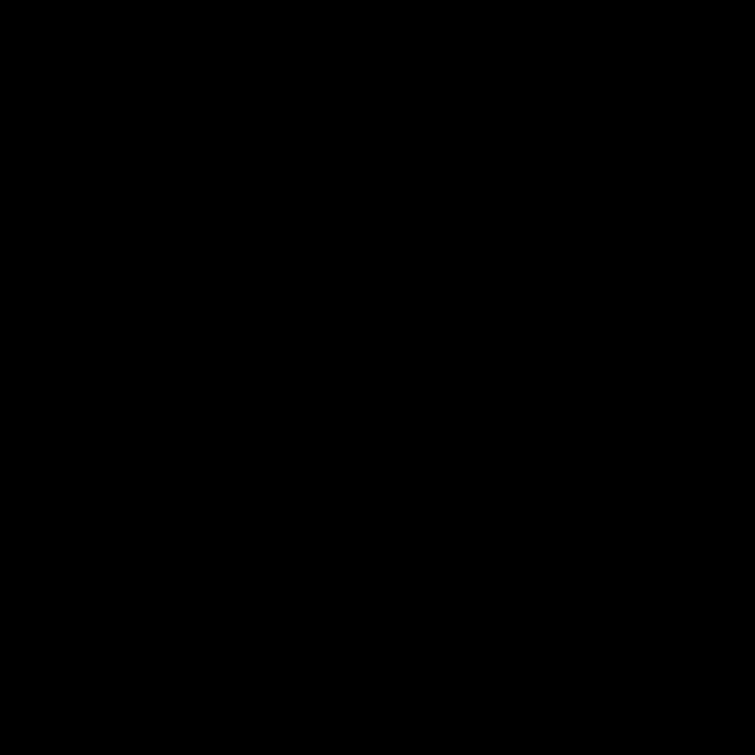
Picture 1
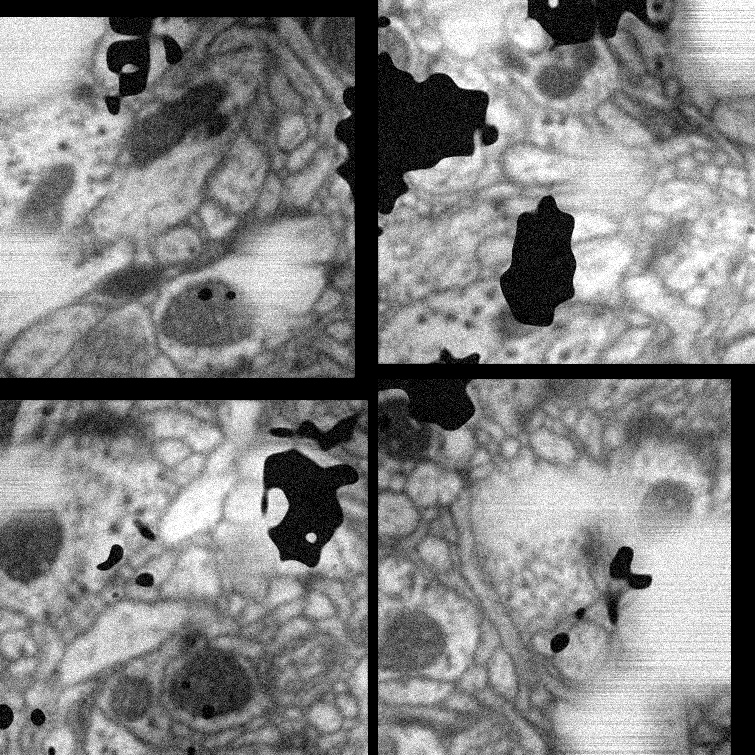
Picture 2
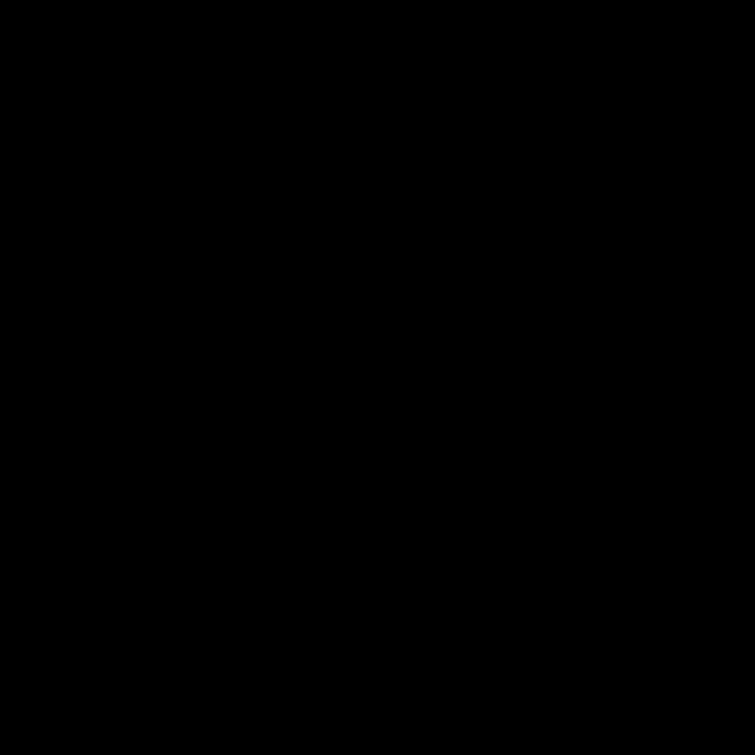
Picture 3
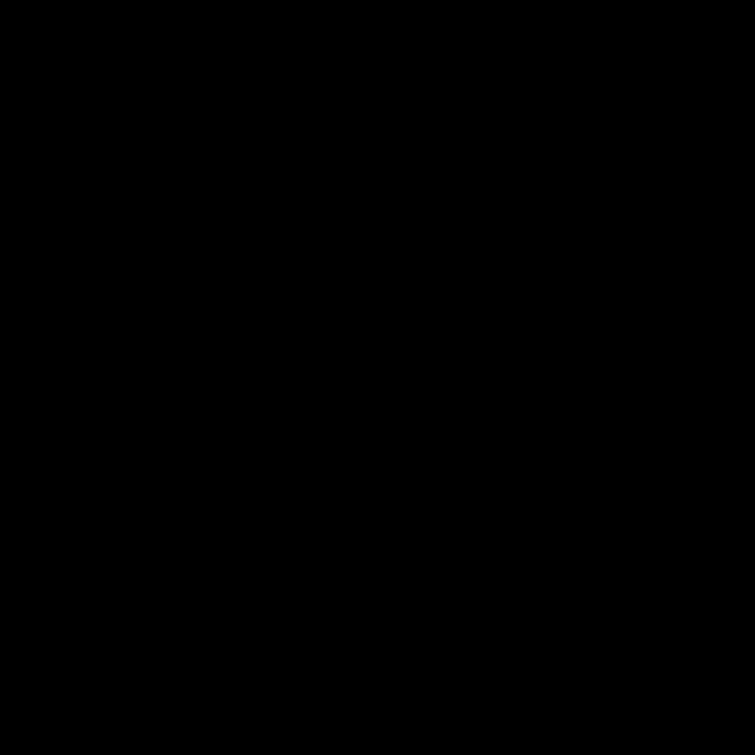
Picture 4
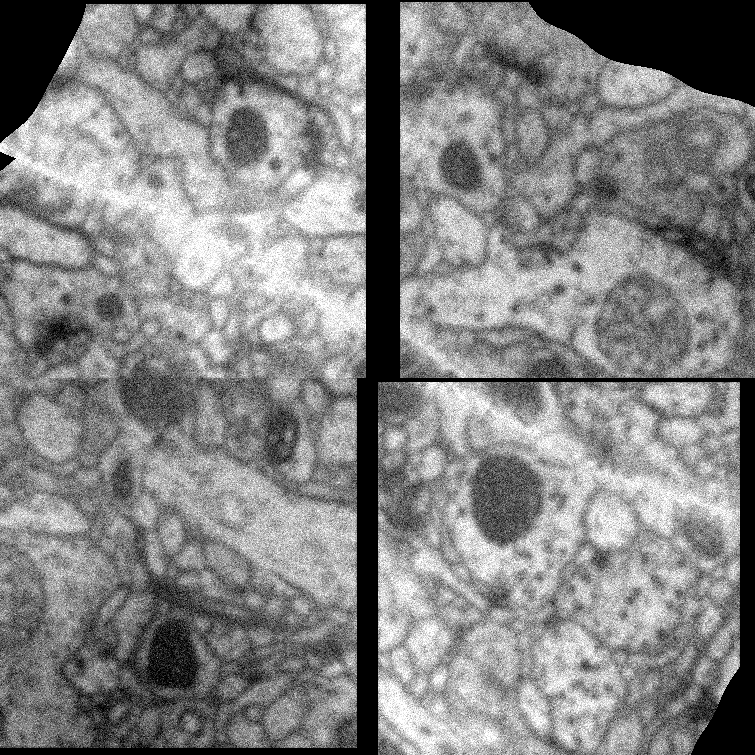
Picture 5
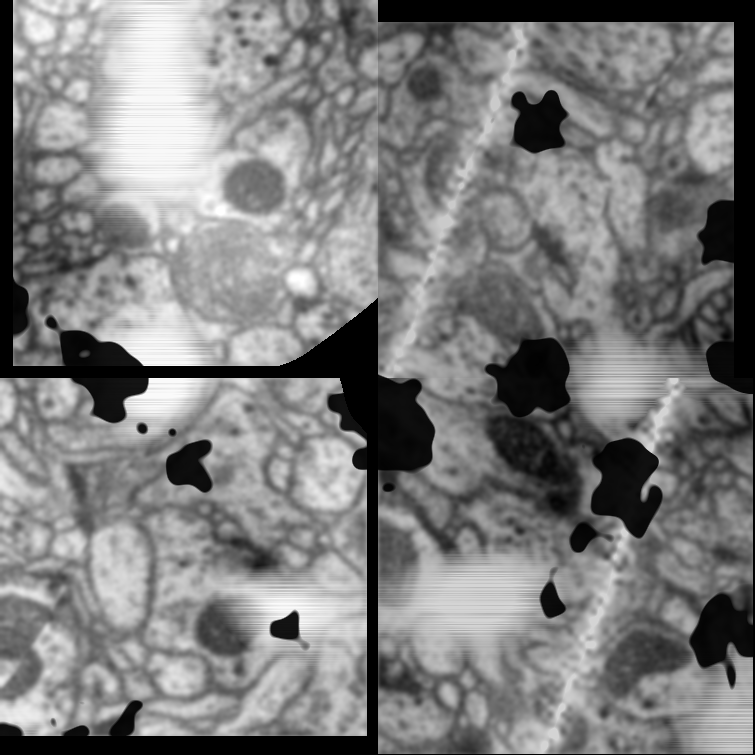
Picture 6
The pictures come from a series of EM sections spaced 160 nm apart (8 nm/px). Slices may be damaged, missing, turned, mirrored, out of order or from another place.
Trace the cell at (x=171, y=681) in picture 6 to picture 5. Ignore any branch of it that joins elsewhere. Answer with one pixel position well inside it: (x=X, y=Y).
(x=461, y=235)

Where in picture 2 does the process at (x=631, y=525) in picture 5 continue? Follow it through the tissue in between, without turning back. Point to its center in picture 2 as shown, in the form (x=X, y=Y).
(x=582, y=274)

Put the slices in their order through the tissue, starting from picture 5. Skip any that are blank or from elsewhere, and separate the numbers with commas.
5, 2, 6

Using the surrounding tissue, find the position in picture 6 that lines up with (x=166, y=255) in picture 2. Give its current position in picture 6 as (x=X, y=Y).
(x=422, y=493)

